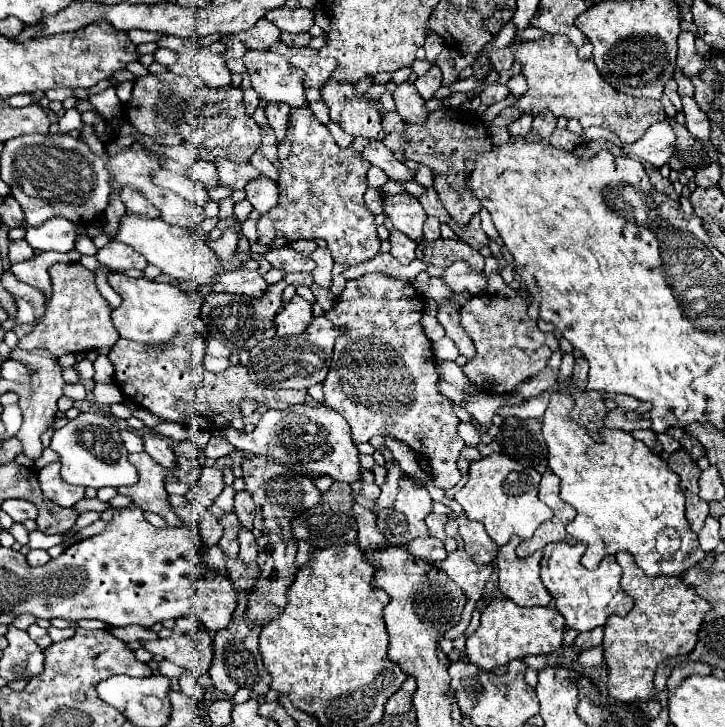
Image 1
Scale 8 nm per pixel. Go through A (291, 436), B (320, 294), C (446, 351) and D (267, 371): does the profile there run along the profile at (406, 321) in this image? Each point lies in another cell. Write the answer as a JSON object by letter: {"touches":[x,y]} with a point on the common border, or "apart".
{"A":{"touches":[344,418]},"B":{"touches":[332,306]},"C":{"touches":[432,350]},"D":{"touches":[333,344]}}

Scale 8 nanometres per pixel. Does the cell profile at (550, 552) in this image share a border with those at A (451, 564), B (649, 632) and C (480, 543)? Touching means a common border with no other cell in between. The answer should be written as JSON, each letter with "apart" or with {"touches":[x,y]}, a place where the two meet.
{"A":"apart","B":{"touches":[624,592]},"C":"apart"}

